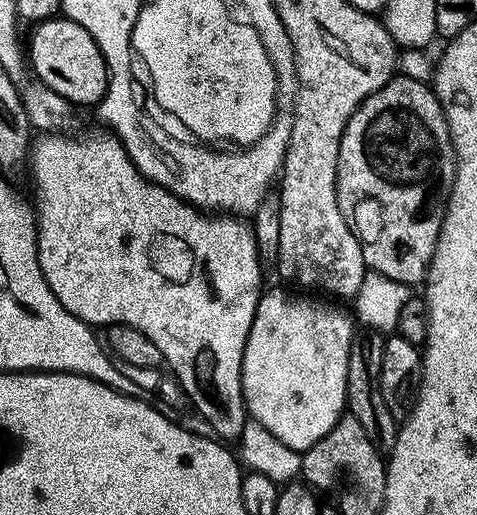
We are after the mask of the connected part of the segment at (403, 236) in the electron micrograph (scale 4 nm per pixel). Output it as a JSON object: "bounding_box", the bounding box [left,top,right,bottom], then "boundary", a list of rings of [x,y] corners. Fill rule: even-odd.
{"bounding_box":[337,74,455,286],"boundary":[[[396,74],[381,90],[363,99],[341,137],[337,202],[351,233],[359,239],[363,260],[370,271],[408,286],[426,281],[454,181],[455,147],[447,119],[434,91],[424,81]]]}

